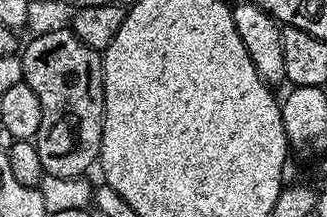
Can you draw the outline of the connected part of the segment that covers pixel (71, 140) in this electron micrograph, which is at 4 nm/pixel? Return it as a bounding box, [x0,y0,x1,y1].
[20,28,106,178]

